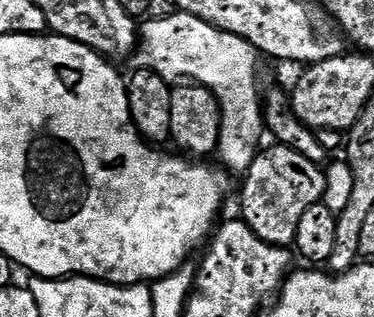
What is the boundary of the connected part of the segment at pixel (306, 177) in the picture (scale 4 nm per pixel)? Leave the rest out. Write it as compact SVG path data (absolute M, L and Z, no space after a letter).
M273 145L257 154L256 160L243 176L244 188L240 191L240 211L243 221L266 241L275 247L291 248L296 242L298 225L310 205L324 198L324 172L321 164L294 149Z

